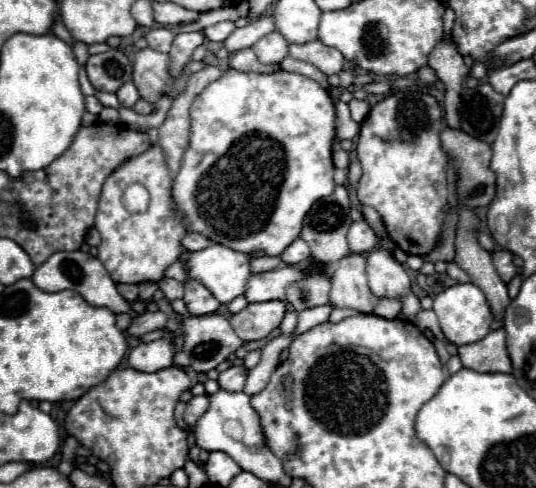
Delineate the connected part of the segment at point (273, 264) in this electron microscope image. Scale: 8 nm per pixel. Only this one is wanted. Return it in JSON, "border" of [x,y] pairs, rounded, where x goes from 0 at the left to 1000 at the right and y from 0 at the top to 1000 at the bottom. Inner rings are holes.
{"border":[[[474,527],[466,531],[466,547],[470,547],[470,559],[489,559],[489,555],[507,555],[522,543],[522,527]]]}

